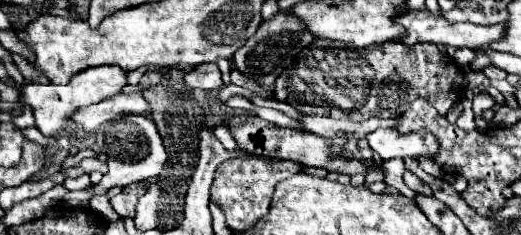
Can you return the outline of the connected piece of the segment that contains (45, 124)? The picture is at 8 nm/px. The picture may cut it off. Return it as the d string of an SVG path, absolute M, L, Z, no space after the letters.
M102 65L96 69L86 69L84 73L76 73L76 77L72 77L72 81L68 81L66 85L22 85L20 87L20 105L28 105L32 109L32 115L36 119L36 127L44 137L58 137L60 131L66 127L66 123L72 119L72 113L76 113L76 109L84 107L84 105L94 105L102 99L108 99L116 93L122 91L122 87L126 85L126 73L116 67L116 65Z

